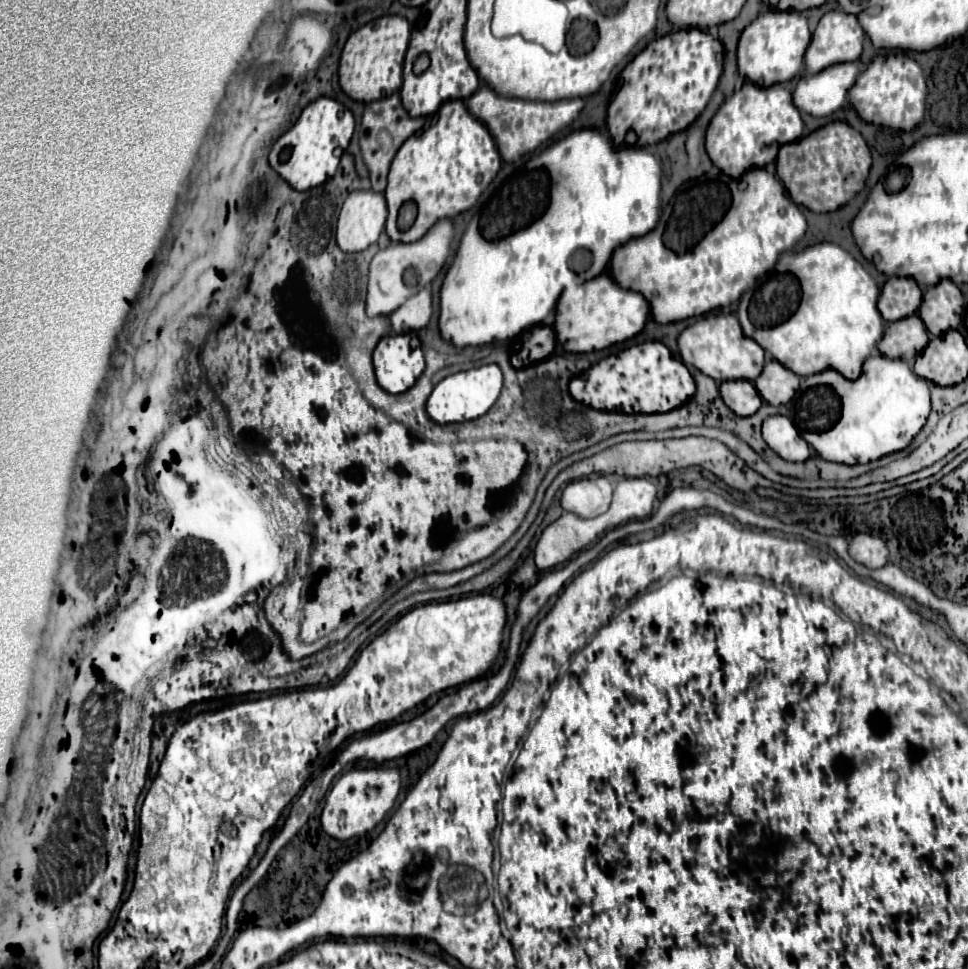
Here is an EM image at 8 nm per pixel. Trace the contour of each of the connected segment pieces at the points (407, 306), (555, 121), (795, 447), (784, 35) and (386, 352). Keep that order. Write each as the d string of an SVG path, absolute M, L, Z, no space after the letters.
M424 287L422 291L418 291L418 295L414 295L414 299L406 299L406 303L398 307L394 315L390 315L390 323L396 333L418 331L428 325L430 315L432 315L430 289Z
M484 85L466 99L466 107L478 121L482 121L490 129L502 159L518 161L522 155L536 151L556 131L568 127L580 115L584 101L566 99L566 101L554 101L554 103L538 103L538 101L522 101L522 99L504 99Z
M772 415L762 423L762 437L782 459L802 463L810 457L808 443L800 437L794 423L784 415Z
M766 11L758 15L740 35L738 71L744 79L758 87L772 87L790 81L802 67L806 47L810 43L808 21L798 11Z
M386 335L374 349L374 371L378 385L388 393L404 393L424 371L420 347L412 347L412 337Z

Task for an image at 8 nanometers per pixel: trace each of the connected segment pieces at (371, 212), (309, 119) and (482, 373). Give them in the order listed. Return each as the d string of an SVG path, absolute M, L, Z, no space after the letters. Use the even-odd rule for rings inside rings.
M352 191L340 211L336 243L344 253L364 251L384 231L386 199L374 191Z
M320 97L310 103L298 121L274 143L270 151L270 165L280 173L296 191L306 191L328 181L340 163L342 153L348 149L354 133L352 113L330 97Z
M482 365L478 369L460 371L460 373L454 373L454 375L442 379L434 387L432 395L426 401L426 413L432 421L436 421L440 425L478 419L496 403L500 389L502 389L502 371L498 365Z

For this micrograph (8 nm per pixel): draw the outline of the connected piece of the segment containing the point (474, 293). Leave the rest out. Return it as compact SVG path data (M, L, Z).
M592 129L574 131L562 141L530 157L470 219L454 263L440 289L440 333L456 347L476 347L504 341L522 329L542 323L556 307L562 289L570 283L584 283L600 275L612 251L652 231L660 209L660 161L650 148L614 145L606 135Z

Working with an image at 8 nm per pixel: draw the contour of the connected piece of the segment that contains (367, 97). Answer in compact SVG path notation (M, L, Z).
M384 15L374 23L366 23L358 31L354 31L342 51L340 57L340 87L354 101L370 103L384 99L398 91L402 85L402 63L410 41L410 23L398 15Z

